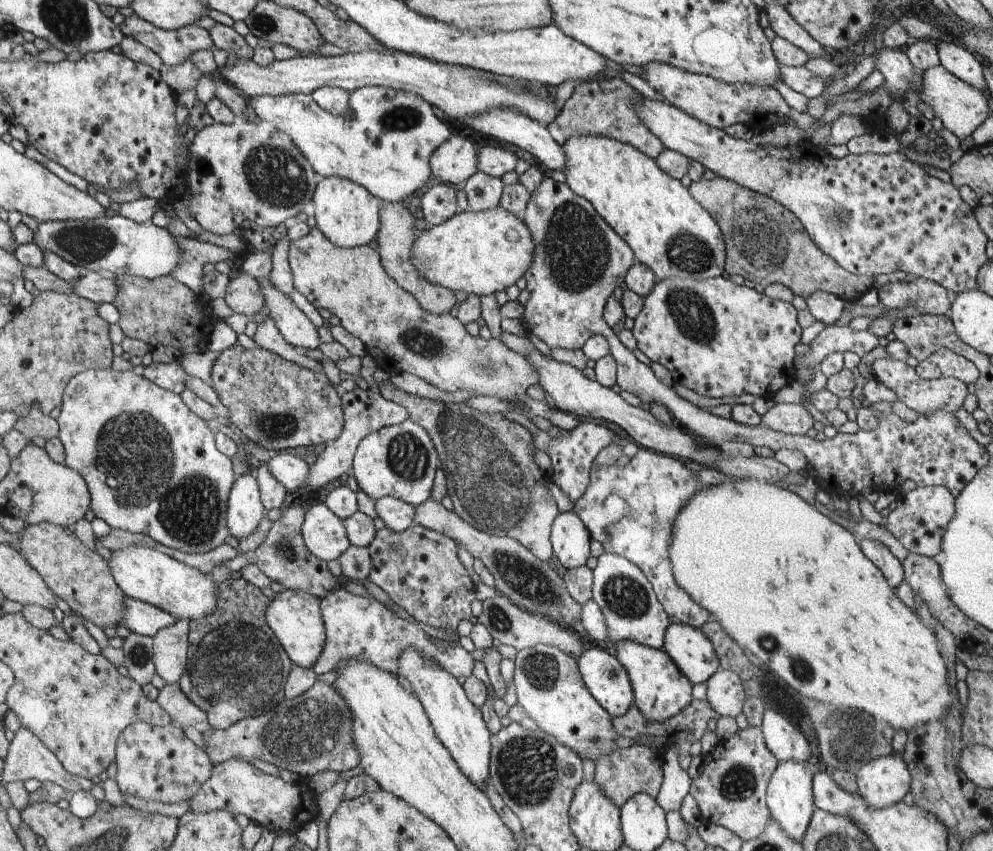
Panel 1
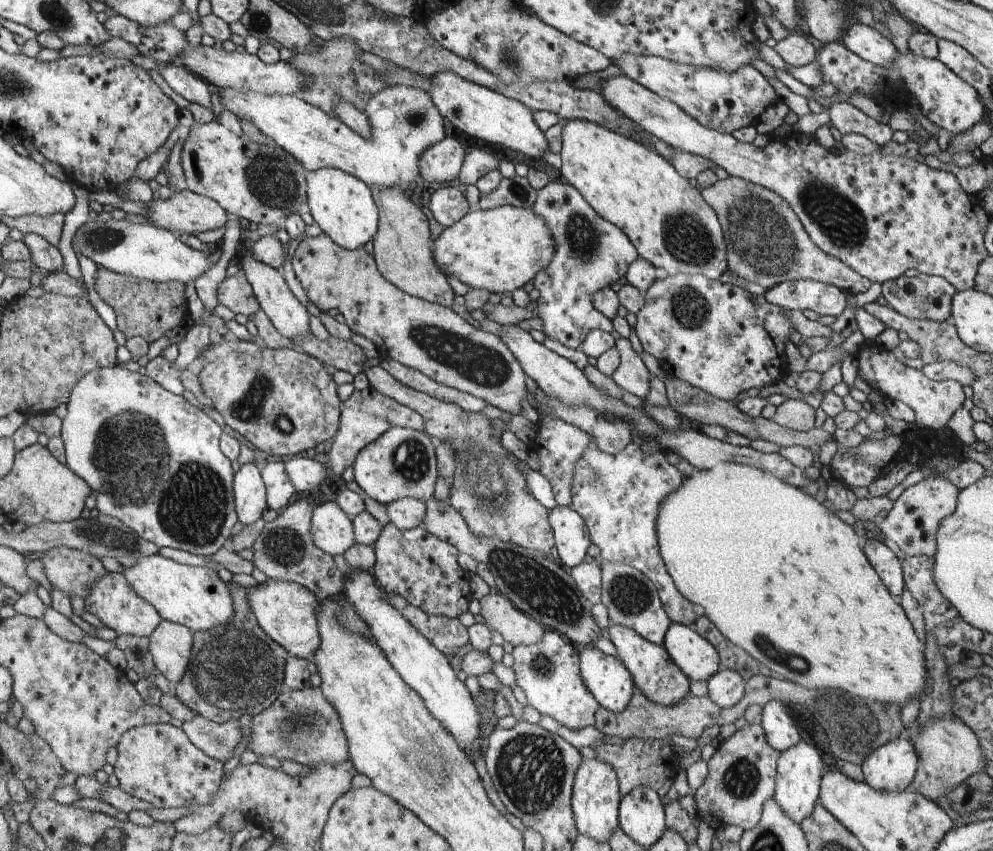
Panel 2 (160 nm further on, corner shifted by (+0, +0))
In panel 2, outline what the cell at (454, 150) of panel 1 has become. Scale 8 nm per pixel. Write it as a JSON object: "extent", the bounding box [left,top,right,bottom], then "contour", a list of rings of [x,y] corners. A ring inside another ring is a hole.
{"extent":[419,137,464,183],"contour":[[[444,137],[422,154],[419,174],[428,182],[457,183],[464,164],[464,148],[458,140]]]}

